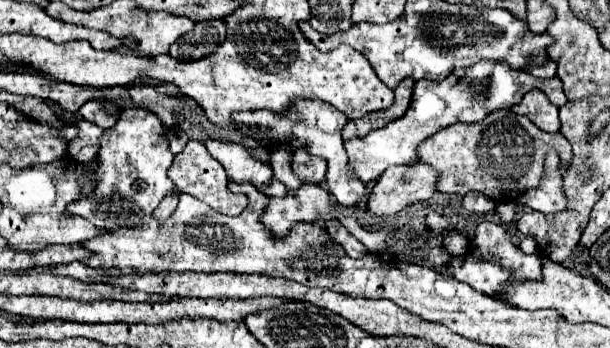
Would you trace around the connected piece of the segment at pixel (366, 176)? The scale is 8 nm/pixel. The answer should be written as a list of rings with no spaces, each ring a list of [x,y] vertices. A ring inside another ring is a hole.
[[[481,60],[473,66],[469,66],[469,74],[465,70],[455,70],[451,72],[445,80],[441,82],[429,82],[429,80],[417,80],[415,88],[413,88],[413,98],[411,98],[411,106],[405,112],[403,118],[393,120],[391,124],[387,124],[381,130],[375,130],[363,138],[353,138],[345,142],[345,150],[349,156],[349,166],[353,168],[355,176],[363,182],[363,184],[371,184],[375,182],[389,166],[395,164],[405,164],[411,166],[417,162],[417,148],[423,140],[431,138],[437,130],[455,124],[455,122],[481,122],[489,112],[495,110],[503,110],[503,108],[511,108],[513,104],[519,104],[523,94],[531,88],[539,88],[547,94],[547,98],[555,104],[555,106],[563,106],[567,102],[565,92],[563,92],[563,84],[559,82],[559,78],[535,78],[523,70],[517,70],[517,96],[493,96],[491,90],[491,78],[493,72],[499,64],[497,62],[489,62],[489,60]]]

